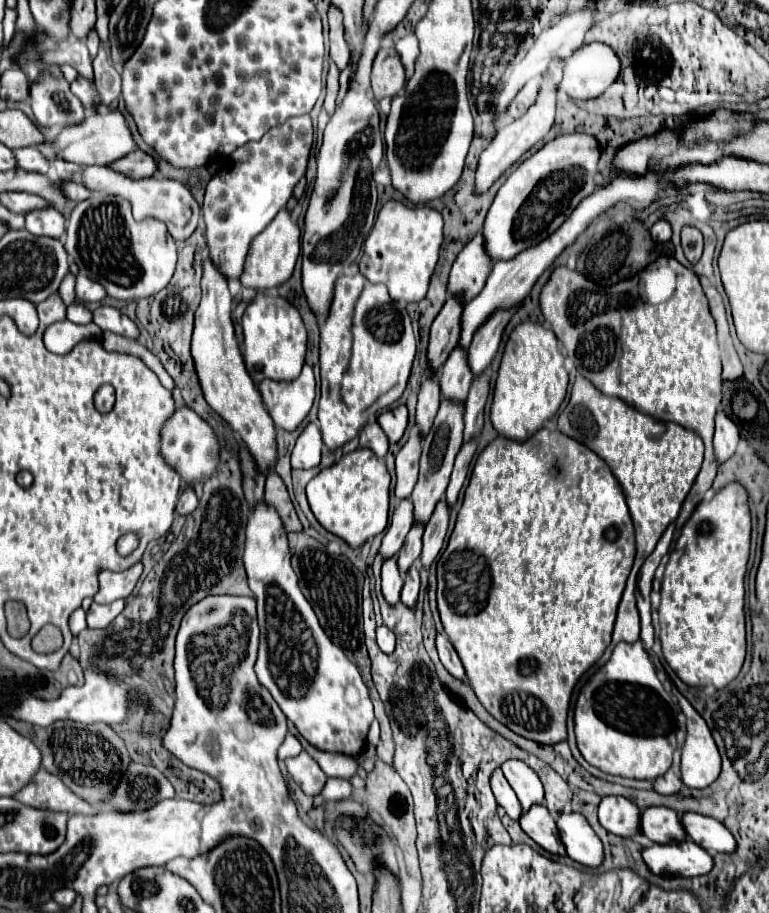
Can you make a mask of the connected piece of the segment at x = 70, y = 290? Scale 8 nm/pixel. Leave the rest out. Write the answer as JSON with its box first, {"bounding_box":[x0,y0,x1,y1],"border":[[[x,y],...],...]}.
{"bounding_box":[60,274,74,306],"border":[[[68,274],[64,280],[62,280],[62,286],[60,286],[60,298],[66,306],[70,306],[74,302],[74,276]]]}

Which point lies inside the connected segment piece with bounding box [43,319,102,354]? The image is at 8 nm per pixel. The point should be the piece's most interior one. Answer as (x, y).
(60, 338)

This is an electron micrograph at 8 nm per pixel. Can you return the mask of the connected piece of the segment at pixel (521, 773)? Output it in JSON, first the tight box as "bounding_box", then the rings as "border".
{"bounding_box":[502,760,544,810],"border":[[[506,760],[502,764],[502,772],[504,772],[508,784],[512,786],[512,790],[516,792],[524,810],[528,810],[532,804],[542,802],[542,798],[544,798],[542,782],[540,782],[538,774],[534,774],[534,770],[530,770],[530,766],[526,766],[522,760]]]}

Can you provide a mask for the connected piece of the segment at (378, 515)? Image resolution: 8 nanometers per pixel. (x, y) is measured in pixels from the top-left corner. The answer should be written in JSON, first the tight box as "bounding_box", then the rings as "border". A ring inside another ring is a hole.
{"bounding_box":[306,448,390,548],"border":[[[358,448],[342,456],[334,466],[320,470],[306,486],[310,508],[316,520],[332,534],[346,540],[352,548],[384,532],[390,506],[390,474],[384,460],[374,456],[368,448]]]}

